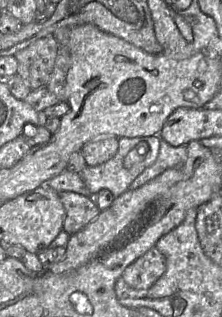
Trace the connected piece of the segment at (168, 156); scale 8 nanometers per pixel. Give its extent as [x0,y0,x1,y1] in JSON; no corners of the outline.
[129,140,186,190]

